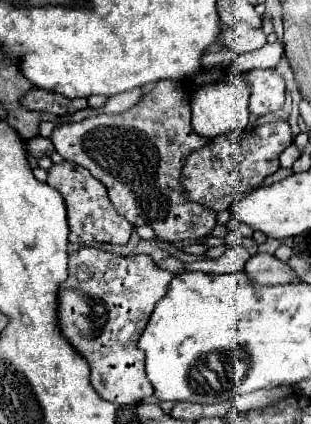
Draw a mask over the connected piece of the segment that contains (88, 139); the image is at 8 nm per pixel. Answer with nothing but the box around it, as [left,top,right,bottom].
[51,80,215,240]

